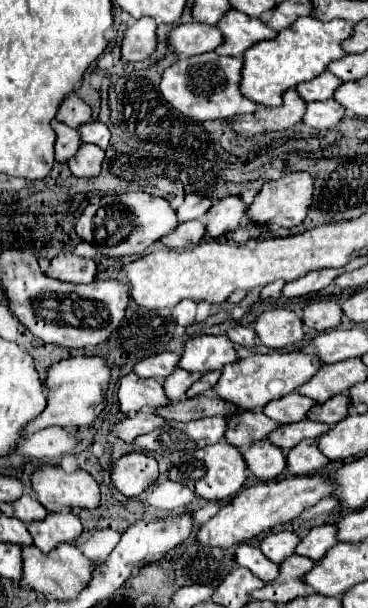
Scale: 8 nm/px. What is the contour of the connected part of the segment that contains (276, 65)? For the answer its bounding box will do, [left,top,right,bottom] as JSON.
[240,16,352,106]

